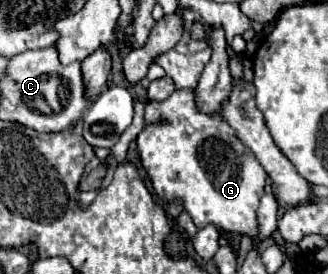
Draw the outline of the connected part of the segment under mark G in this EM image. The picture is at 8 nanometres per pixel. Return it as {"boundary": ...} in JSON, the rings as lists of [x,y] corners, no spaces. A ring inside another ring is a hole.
{"boundary":[[[190,89],[174,91],[166,101],[148,101],[144,119],[146,119],[146,127],[138,135],[138,149],[140,149],[142,165],[152,179],[154,193],[164,203],[172,199],[182,201],[184,211],[190,213],[196,227],[204,227],[210,221],[220,231],[236,231],[236,233],[254,237],[258,227],[256,209],[258,209],[260,197],[264,195],[264,185],[268,175],[264,167],[258,163],[258,159],[254,159],[254,153],[238,139],[236,131],[220,117],[210,117],[200,113],[194,103],[194,91]],[[162,119],[166,119],[166,123],[156,125]]]}

